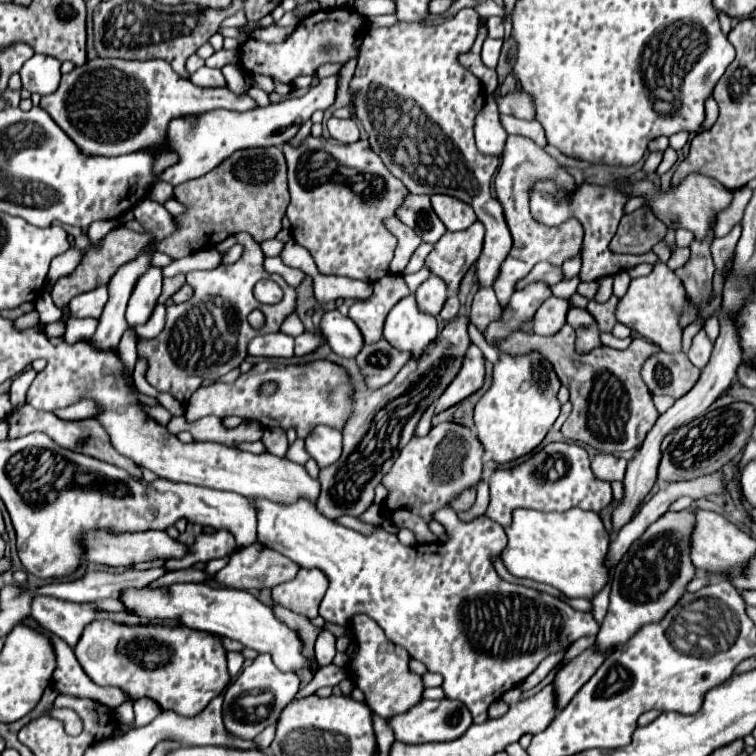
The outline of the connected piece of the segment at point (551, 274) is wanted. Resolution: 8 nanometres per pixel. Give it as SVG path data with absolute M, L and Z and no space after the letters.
M538 263L538 265L534 267L534 273L528 273L524 279L520 279L514 289L516 289L516 291L522 291L522 287L526 287L526 285L530 285L530 283L536 283L536 281L544 281L544 283L548 283L548 285L554 285L554 283L562 281L562 271L560 271L558 267L548 265L548 263Z

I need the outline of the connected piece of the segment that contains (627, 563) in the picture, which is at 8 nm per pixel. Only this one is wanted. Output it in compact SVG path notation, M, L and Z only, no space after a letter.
M684 509L684 511L668 511L662 515L662 519L654 521L640 539L636 539L630 545L630 551L620 559L616 569L612 569L612 591L610 591L610 605L608 613L600 625L600 633L596 635L596 647L598 651L614 651L620 647L634 631L638 631L642 625L662 621L664 615L678 603L678 599L686 593L688 583L696 575L696 567L690 563L690 535L694 533L694 513L696 509Z

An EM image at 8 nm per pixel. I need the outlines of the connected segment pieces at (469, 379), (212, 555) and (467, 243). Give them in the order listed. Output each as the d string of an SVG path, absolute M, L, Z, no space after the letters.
M470 345L460 373L436 401L436 413L460 403L464 397L478 391L482 387L482 381L484 381L484 355L476 345Z
M220 529L214 535L200 535L196 539L196 543L190 547L190 553L182 559L168 559L164 563L166 571L178 571L178 569L188 569L194 563L208 563L212 559L220 559L230 555L236 549L236 541L232 537L232 533Z
M474 221L466 231L444 233L444 237L434 245L426 259L426 267L438 277L442 277L450 291L458 289L460 279L468 267L478 259L482 251L484 227L482 221Z

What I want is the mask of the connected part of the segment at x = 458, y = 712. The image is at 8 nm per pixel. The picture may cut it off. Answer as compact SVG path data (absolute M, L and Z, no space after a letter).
M422 699L422 703L416 703L406 715L394 715L394 719L386 719L390 729L394 731L396 741L408 743L408 745L420 745L420 743L440 743L440 741L454 741L466 733L466 729L472 725L470 711L464 703L442 699Z

